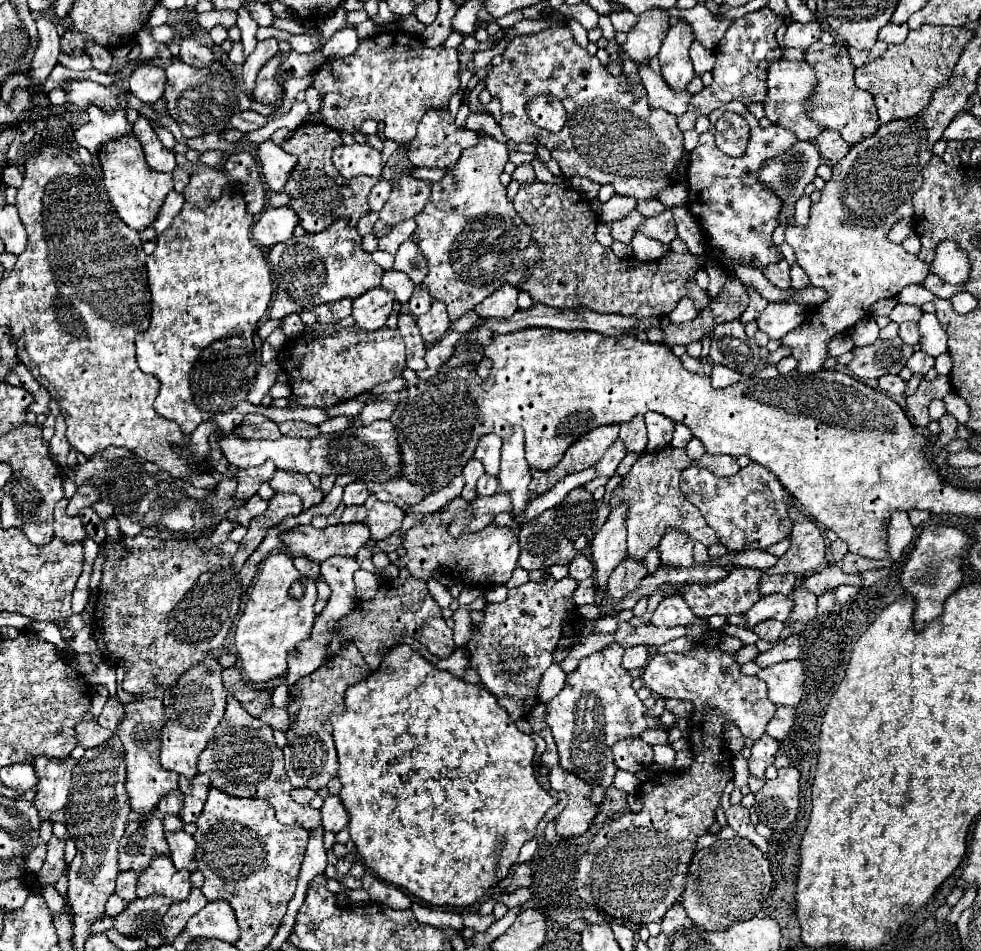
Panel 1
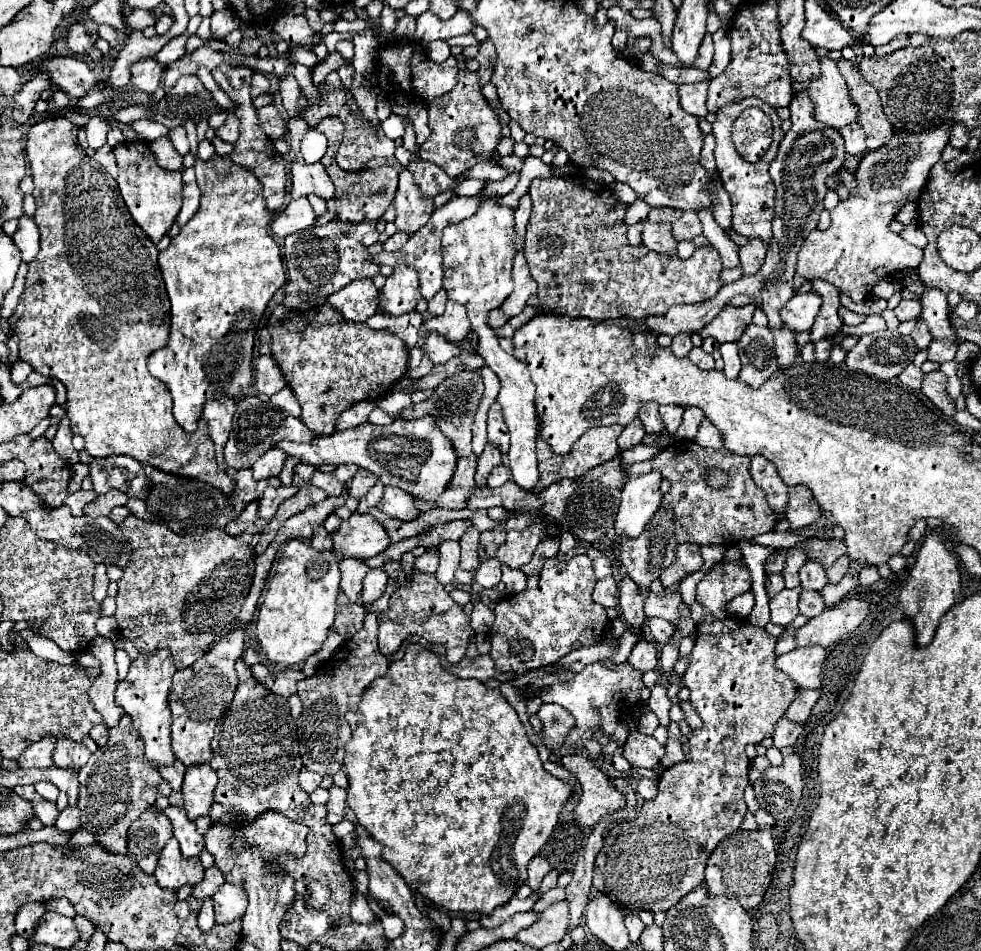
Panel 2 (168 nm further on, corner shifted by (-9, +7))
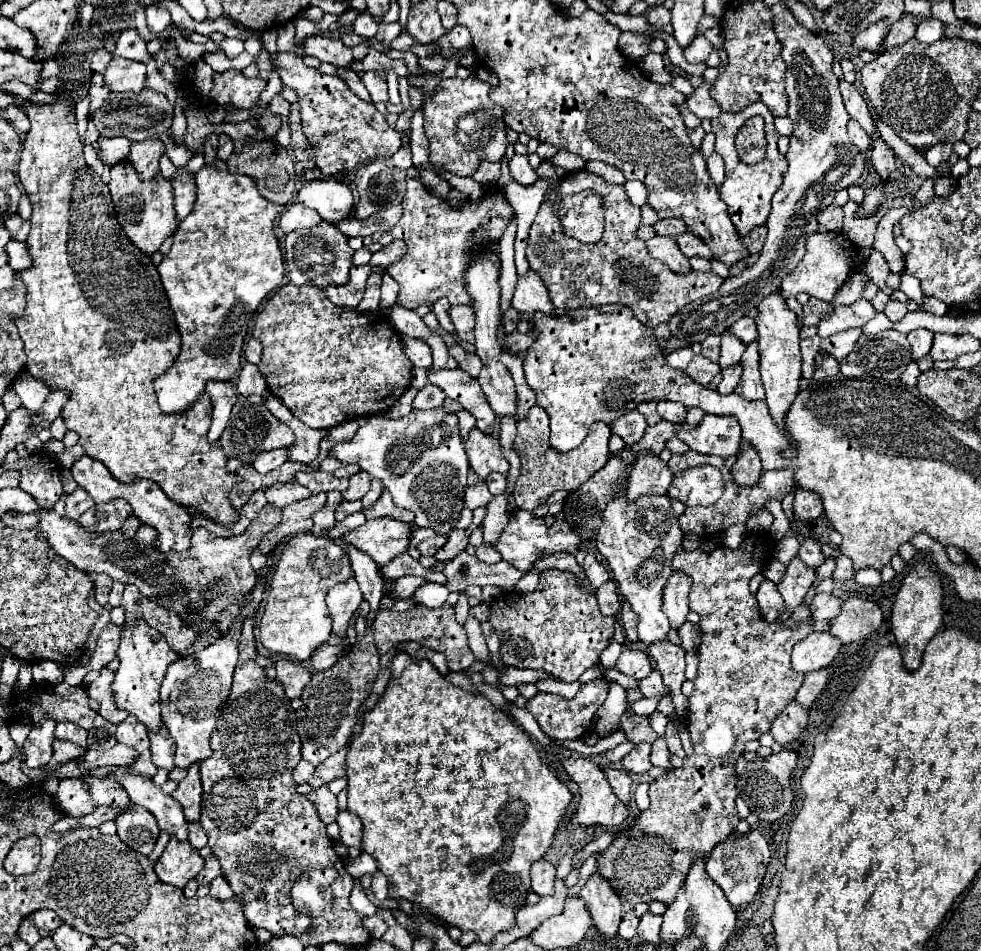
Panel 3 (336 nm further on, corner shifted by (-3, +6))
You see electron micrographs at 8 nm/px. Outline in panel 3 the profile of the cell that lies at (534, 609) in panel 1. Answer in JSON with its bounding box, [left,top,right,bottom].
[489,568,613,682]

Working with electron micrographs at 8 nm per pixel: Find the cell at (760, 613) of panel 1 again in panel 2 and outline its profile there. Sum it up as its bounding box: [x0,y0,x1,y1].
[799,591,827,617]

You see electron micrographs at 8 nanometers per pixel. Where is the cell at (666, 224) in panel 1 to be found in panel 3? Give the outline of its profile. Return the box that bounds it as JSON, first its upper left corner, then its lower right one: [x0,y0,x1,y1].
[677,230,713,260]

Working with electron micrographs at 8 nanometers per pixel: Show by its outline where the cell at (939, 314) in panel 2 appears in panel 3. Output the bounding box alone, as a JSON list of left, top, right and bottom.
[901,274,925,310]

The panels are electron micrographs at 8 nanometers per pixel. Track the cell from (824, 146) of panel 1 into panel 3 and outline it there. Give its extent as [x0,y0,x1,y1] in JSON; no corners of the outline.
[847,120,871,152]

